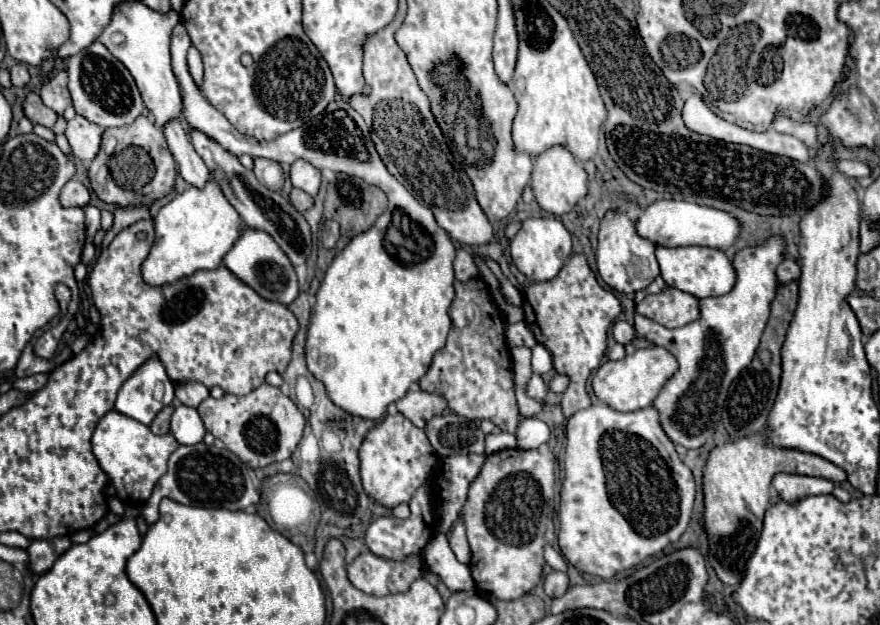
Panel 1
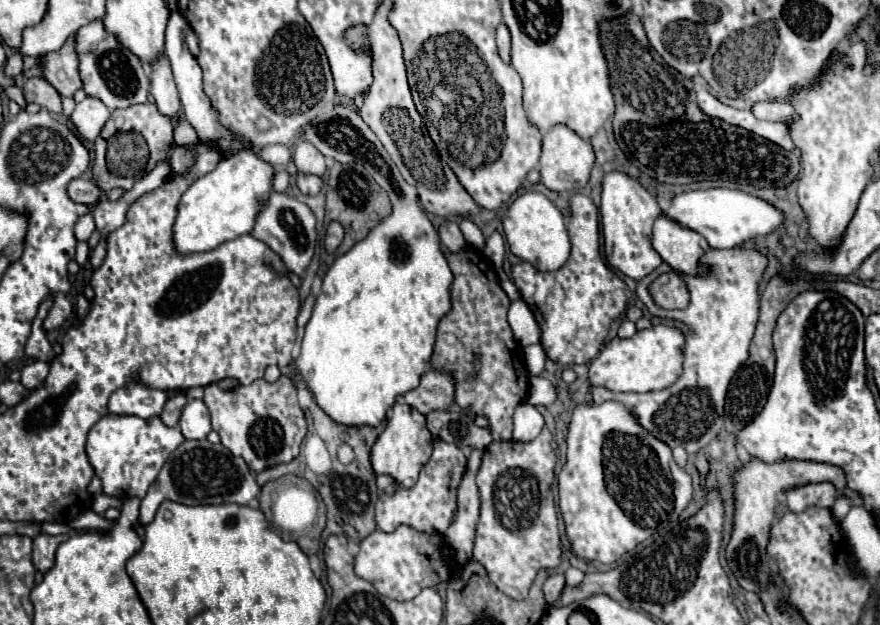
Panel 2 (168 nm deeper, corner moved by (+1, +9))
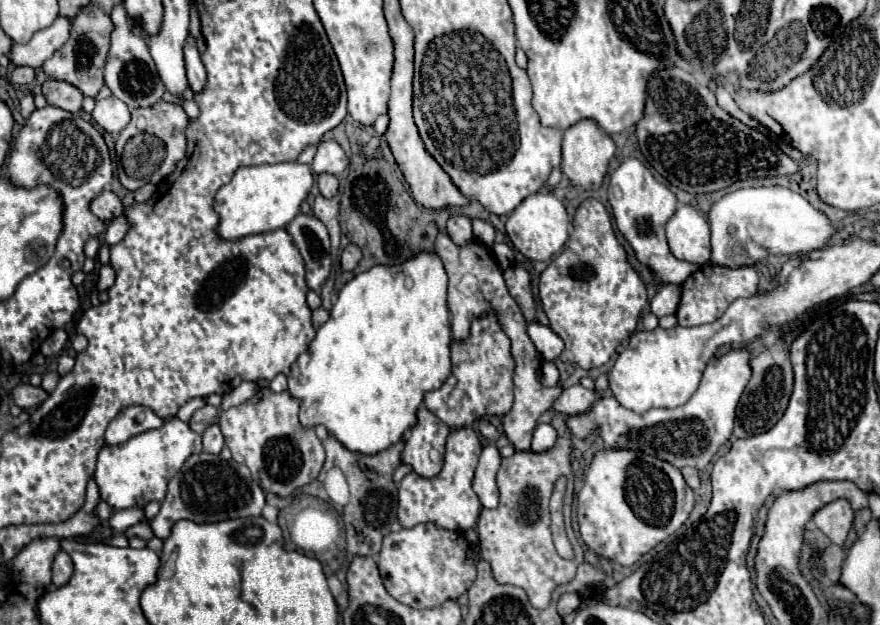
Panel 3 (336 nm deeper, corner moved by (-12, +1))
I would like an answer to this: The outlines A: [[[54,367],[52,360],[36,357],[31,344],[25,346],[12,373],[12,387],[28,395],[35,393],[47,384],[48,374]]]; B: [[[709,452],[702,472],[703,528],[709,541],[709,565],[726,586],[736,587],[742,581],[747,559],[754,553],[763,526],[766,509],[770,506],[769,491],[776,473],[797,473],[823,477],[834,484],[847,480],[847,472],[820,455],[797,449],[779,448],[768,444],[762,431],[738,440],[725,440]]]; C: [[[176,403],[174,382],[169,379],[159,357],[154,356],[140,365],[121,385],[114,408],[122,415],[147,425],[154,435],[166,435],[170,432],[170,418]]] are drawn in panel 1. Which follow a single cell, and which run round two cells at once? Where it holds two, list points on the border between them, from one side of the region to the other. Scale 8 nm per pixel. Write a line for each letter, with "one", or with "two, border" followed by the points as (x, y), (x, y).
A: two, border (47, 374), (45, 372), (36, 372), (13, 379)
B: one
C: two, border (173, 405), (166, 405), (147, 425)

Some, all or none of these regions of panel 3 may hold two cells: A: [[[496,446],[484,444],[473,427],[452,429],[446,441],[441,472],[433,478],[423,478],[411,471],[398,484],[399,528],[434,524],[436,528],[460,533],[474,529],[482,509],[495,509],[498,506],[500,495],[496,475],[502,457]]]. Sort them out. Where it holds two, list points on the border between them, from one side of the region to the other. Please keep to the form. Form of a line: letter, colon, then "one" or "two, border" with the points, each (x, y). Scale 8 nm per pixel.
A: two, border (483, 443), (472, 478), (472, 489), (478, 497), (478, 502), (482, 508)

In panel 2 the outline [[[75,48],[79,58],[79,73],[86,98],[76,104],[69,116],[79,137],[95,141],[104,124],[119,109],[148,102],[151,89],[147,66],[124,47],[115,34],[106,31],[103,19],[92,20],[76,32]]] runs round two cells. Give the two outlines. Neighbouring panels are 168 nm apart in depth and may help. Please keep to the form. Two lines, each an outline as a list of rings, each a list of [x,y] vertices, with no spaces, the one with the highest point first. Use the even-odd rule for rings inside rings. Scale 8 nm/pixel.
[[[103,19],[92,20],[76,32],[75,48],[79,58],[79,73],[87,96],[102,100],[113,113],[148,102],[151,89],[147,66],[124,47],[115,34],[106,31]]]
[[[86,96],[82,102],[76,104],[72,115],[69,116],[79,137],[88,141],[95,141],[100,135],[104,124],[113,117],[102,100]]]

